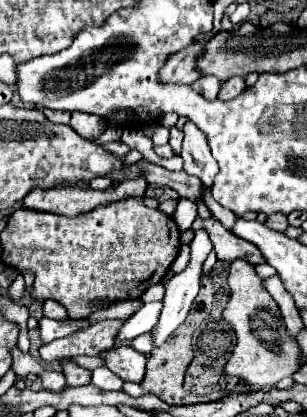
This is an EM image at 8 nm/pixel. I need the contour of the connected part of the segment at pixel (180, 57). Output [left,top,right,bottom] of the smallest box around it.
[159,45,203,85]

